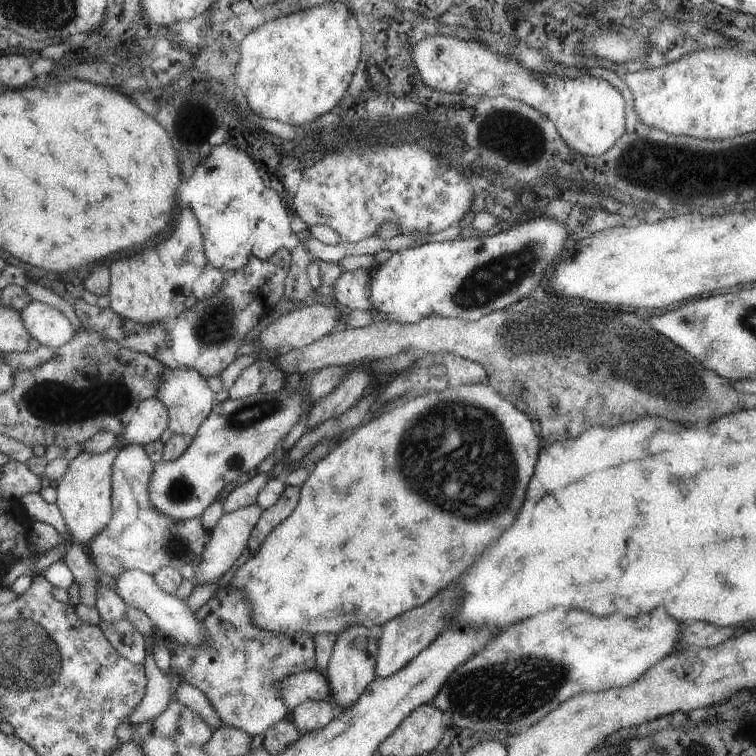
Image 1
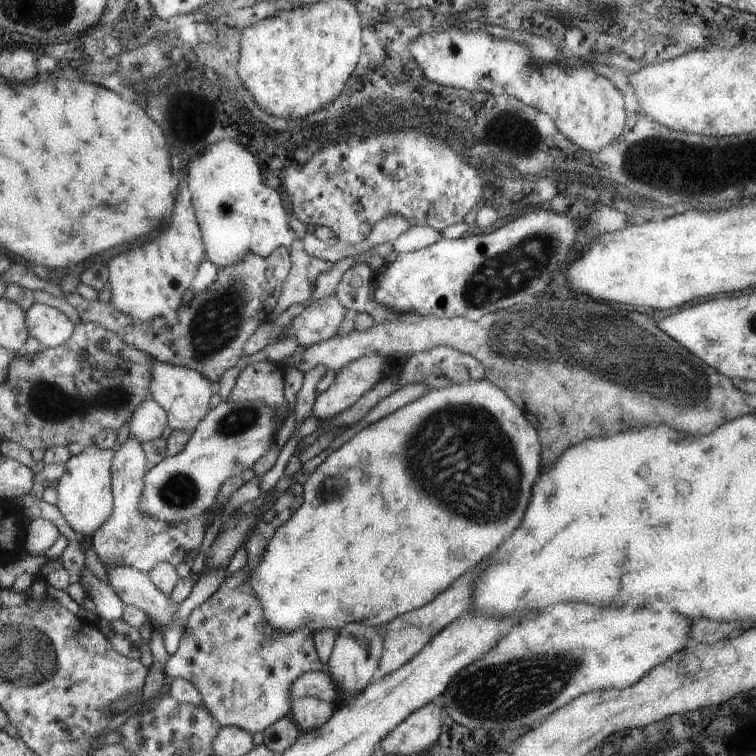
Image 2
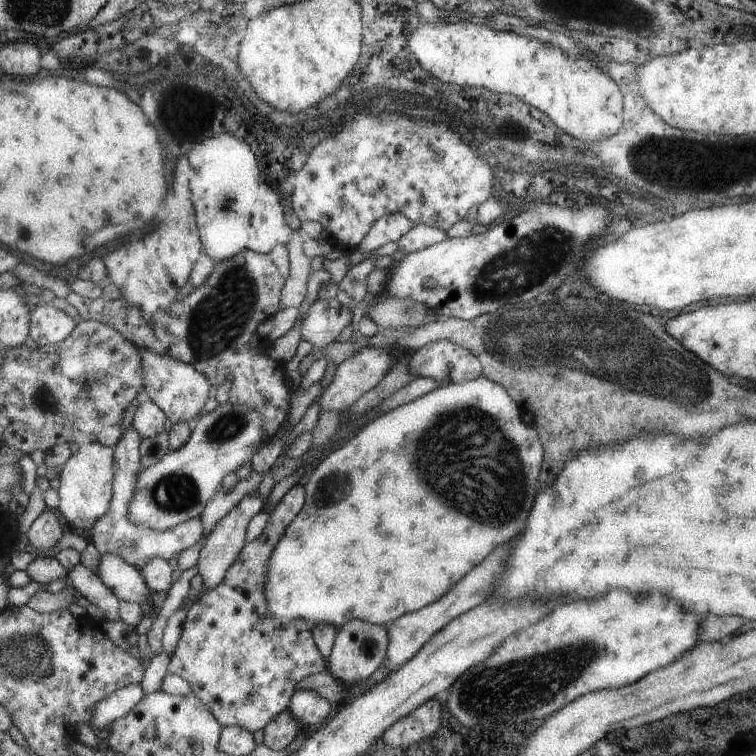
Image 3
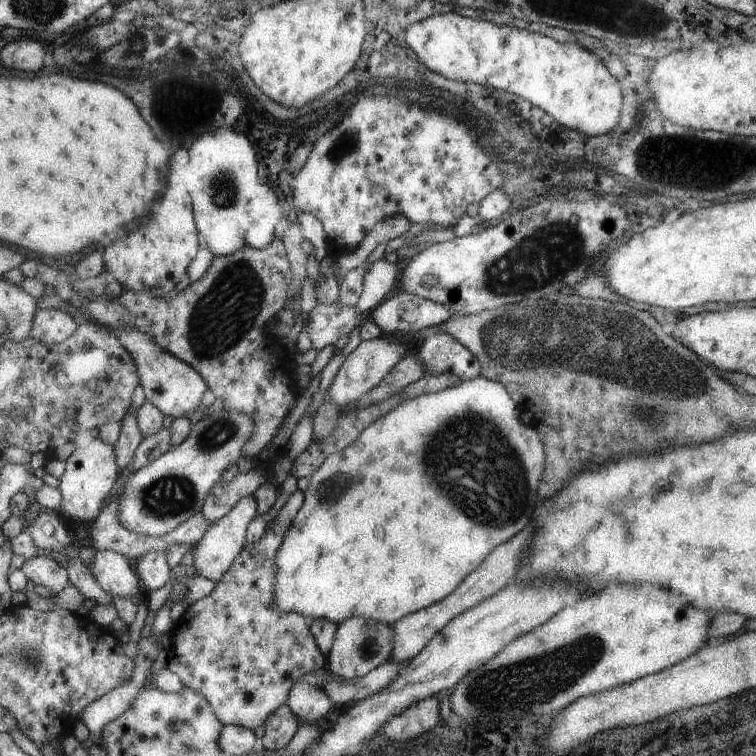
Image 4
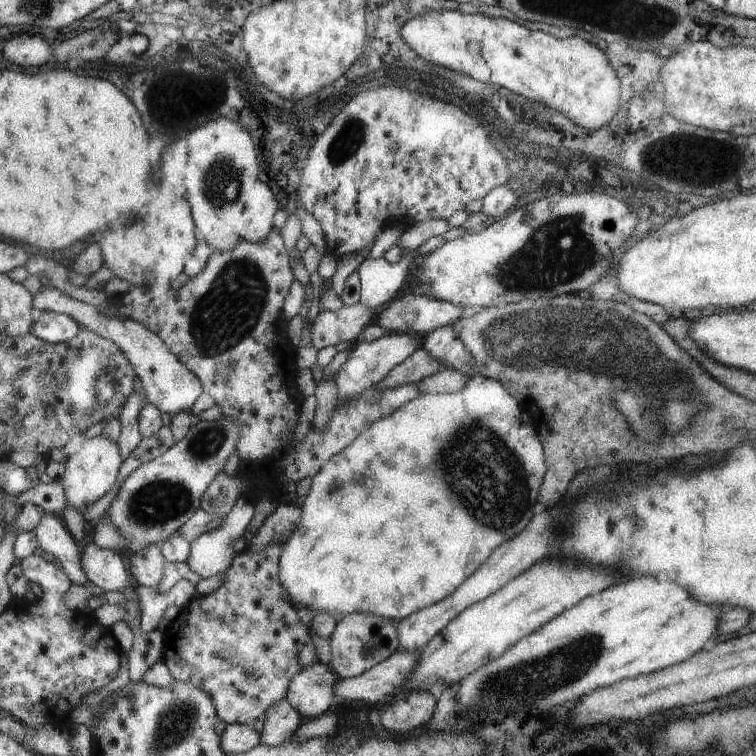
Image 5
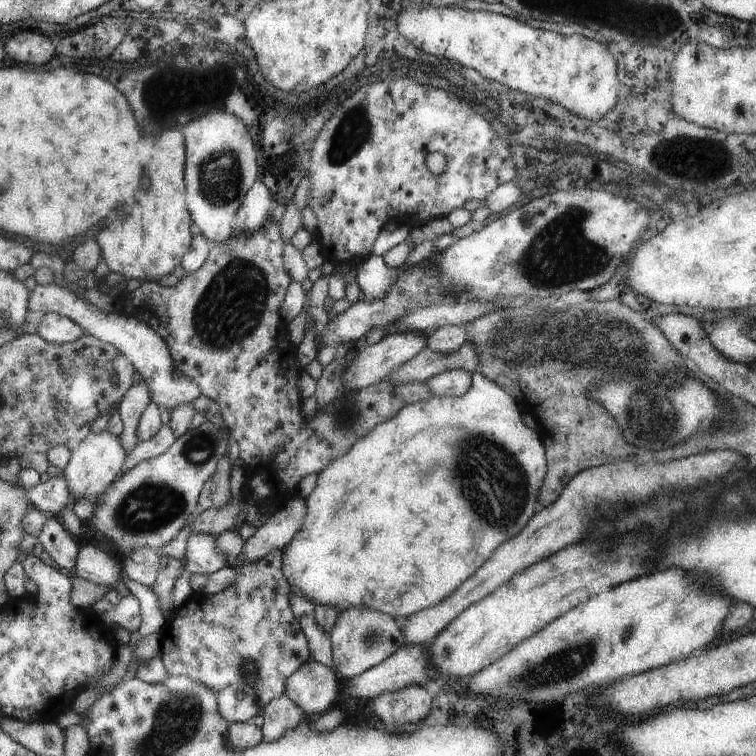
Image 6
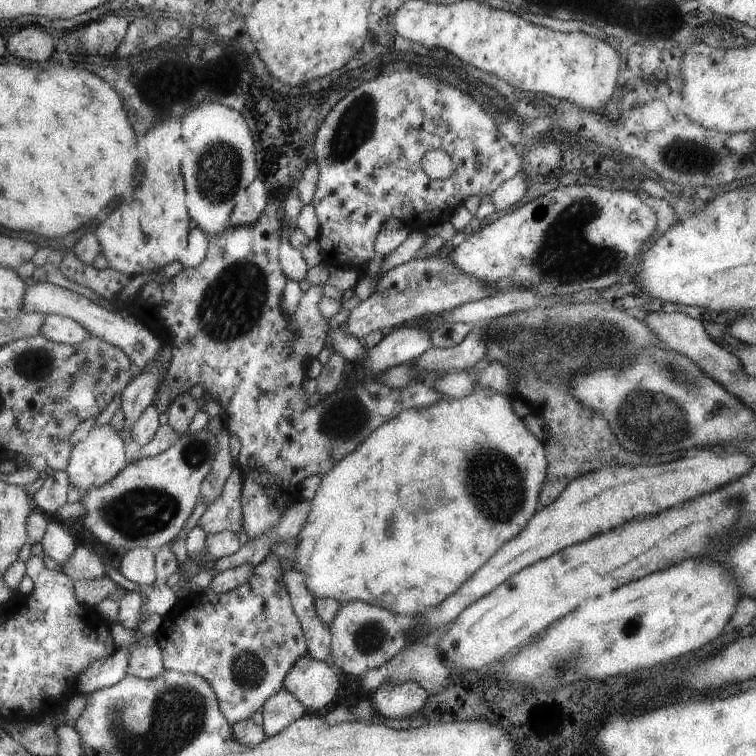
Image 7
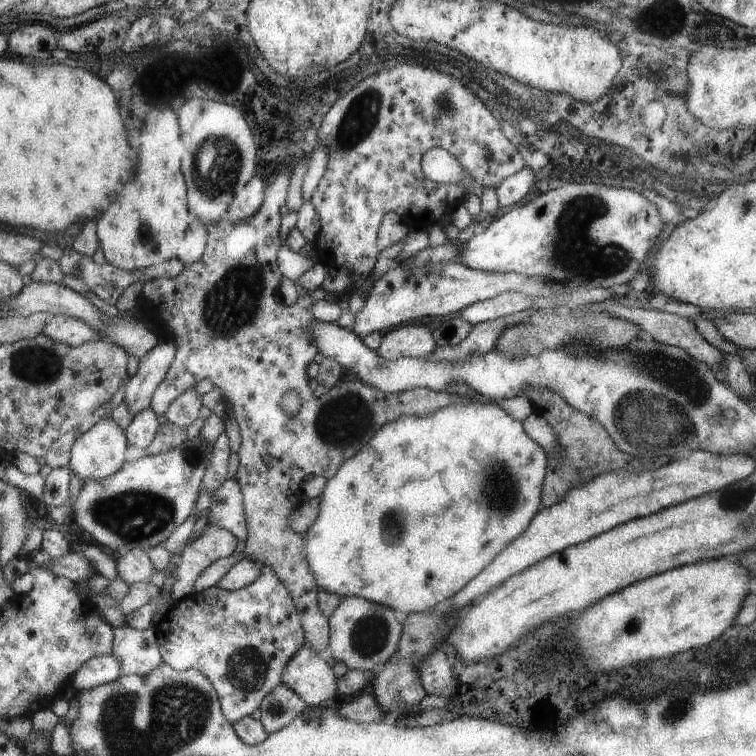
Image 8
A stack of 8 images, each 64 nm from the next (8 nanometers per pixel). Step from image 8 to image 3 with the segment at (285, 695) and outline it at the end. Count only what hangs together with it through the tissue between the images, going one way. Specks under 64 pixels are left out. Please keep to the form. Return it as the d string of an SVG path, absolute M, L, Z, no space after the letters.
M282 711L264 727L263 744L272 750L286 748L301 731L299 720L289 711Z

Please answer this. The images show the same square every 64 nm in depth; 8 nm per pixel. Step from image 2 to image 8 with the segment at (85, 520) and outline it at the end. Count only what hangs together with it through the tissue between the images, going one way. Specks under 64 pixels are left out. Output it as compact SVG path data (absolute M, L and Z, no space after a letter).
M104 417L75 439L68 465L72 474L77 474L82 482L100 480L122 468L126 462L124 452L128 445L126 430L112 417Z

